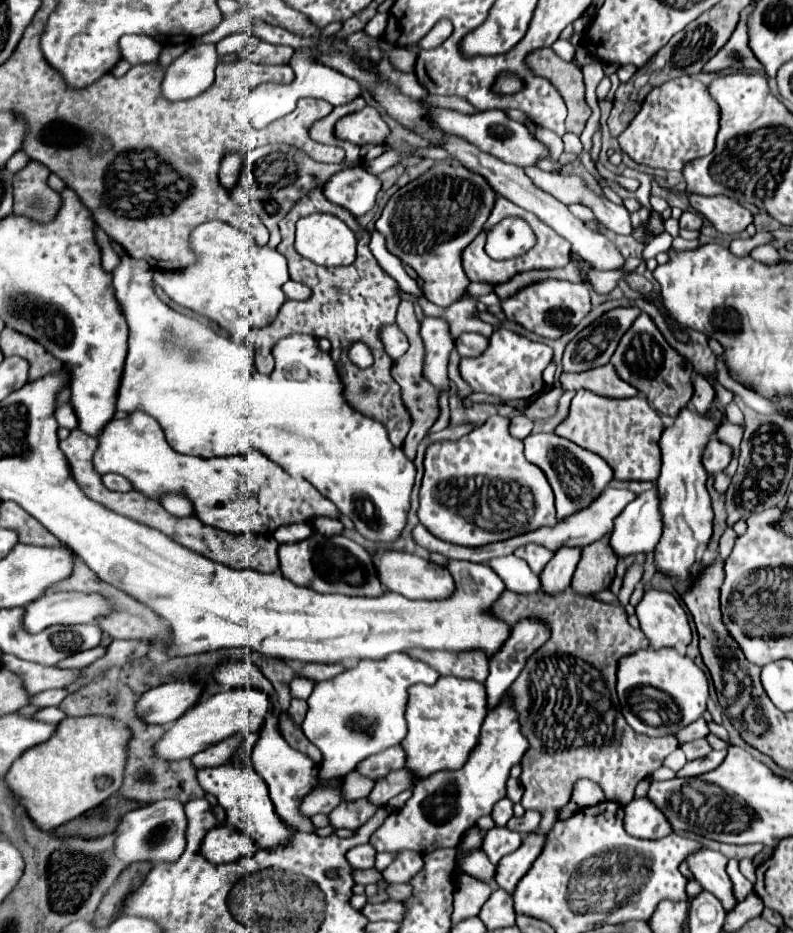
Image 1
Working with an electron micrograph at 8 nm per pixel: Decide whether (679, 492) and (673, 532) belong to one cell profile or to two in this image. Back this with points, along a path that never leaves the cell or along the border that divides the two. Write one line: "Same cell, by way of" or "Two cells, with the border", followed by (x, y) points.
Same cell, by way of (672, 523)

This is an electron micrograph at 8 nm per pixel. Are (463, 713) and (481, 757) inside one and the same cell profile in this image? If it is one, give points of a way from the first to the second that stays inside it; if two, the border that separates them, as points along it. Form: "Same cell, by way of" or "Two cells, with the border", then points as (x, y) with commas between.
Two cells, with the border (430, 776), (430, 774), (440, 770), (462, 769), (462, 766), (470, 757), (471, 751), (474, 751), (474, 748), (478, 745), (481, 727), (489, 709)

